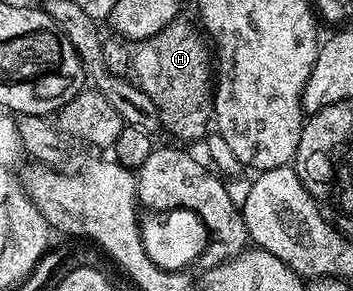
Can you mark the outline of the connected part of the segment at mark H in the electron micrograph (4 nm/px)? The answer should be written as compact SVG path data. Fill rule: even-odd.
M186 18L171 21L159 34L146 40L136 41L131 48L131 76L138 88L144 90L147 98L155 102L158 113L169 119L169 128L183 140L197 140L211 128L213 115L213 90L215 87L215 68L211 63L211 48L202 29Z

